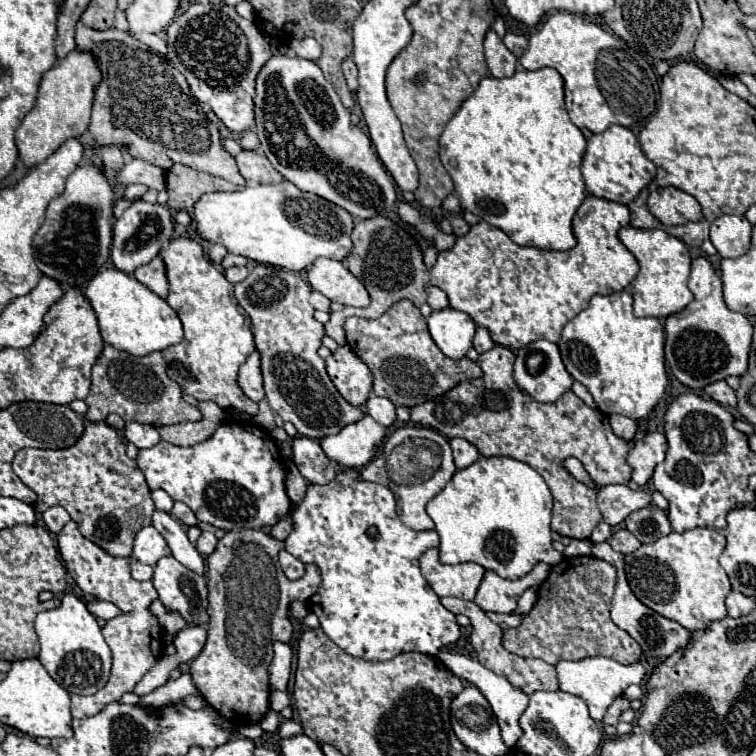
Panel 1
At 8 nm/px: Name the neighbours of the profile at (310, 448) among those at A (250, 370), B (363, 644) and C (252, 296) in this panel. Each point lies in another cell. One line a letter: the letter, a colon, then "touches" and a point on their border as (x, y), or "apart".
A: apart
B: touches (323, 483)
C: touches (309, 437)

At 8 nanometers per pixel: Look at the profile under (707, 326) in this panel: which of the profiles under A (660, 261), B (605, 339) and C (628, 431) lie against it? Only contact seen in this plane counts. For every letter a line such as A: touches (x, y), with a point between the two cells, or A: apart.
A: touches (689, 289)
B: touches (664, 349)
C: apart

